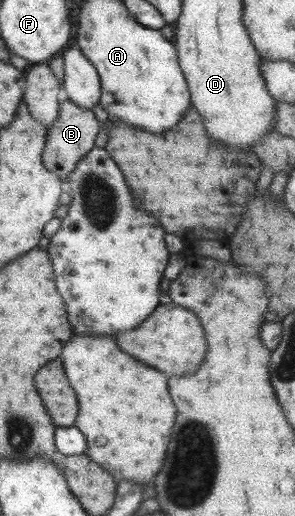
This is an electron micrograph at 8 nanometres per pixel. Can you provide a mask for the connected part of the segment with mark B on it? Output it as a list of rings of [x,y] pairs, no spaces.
[[[68,100],[60,102],[56,120],[47,127],[46,142],[42,154],[40,154],[44,168],[48,172],[54,172],[62,182],[66,180],[70,170],[74,170],[76,162],[94,147],[94,138],[100,130],[101,128],[91,110],[80,108]]]

